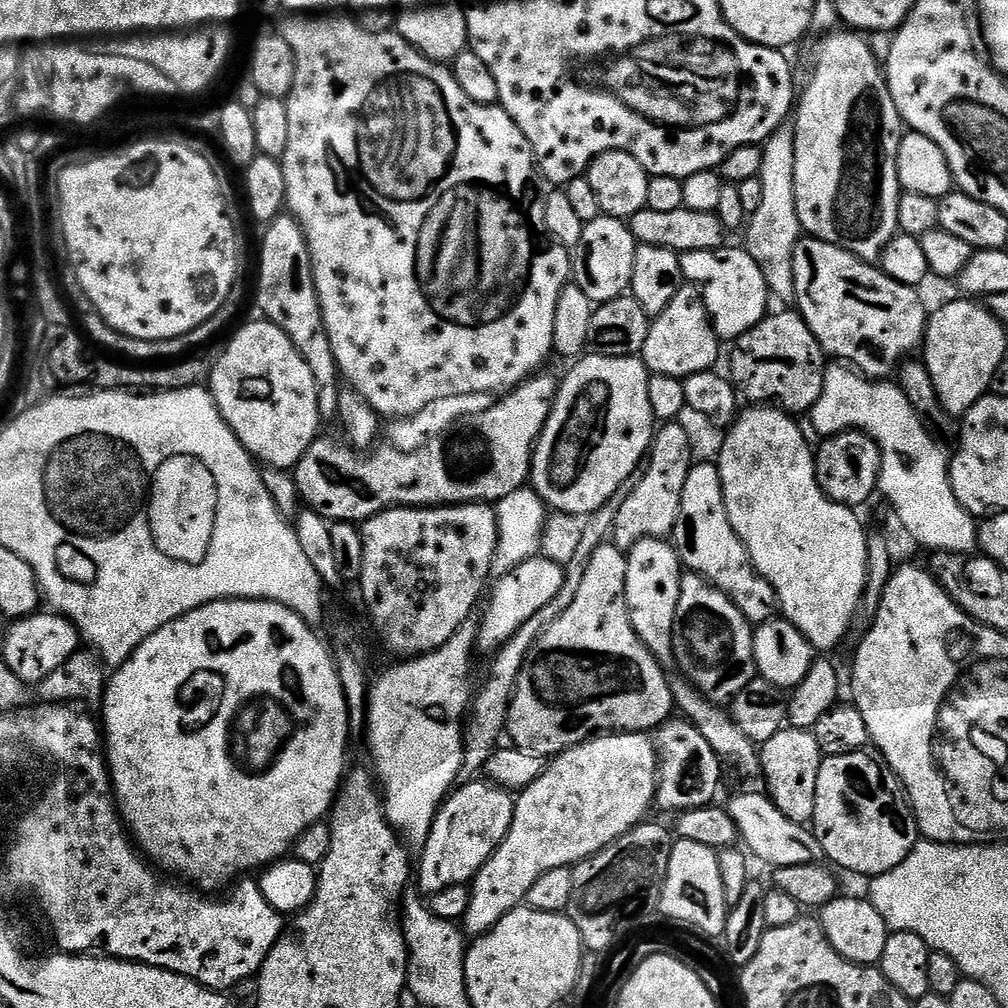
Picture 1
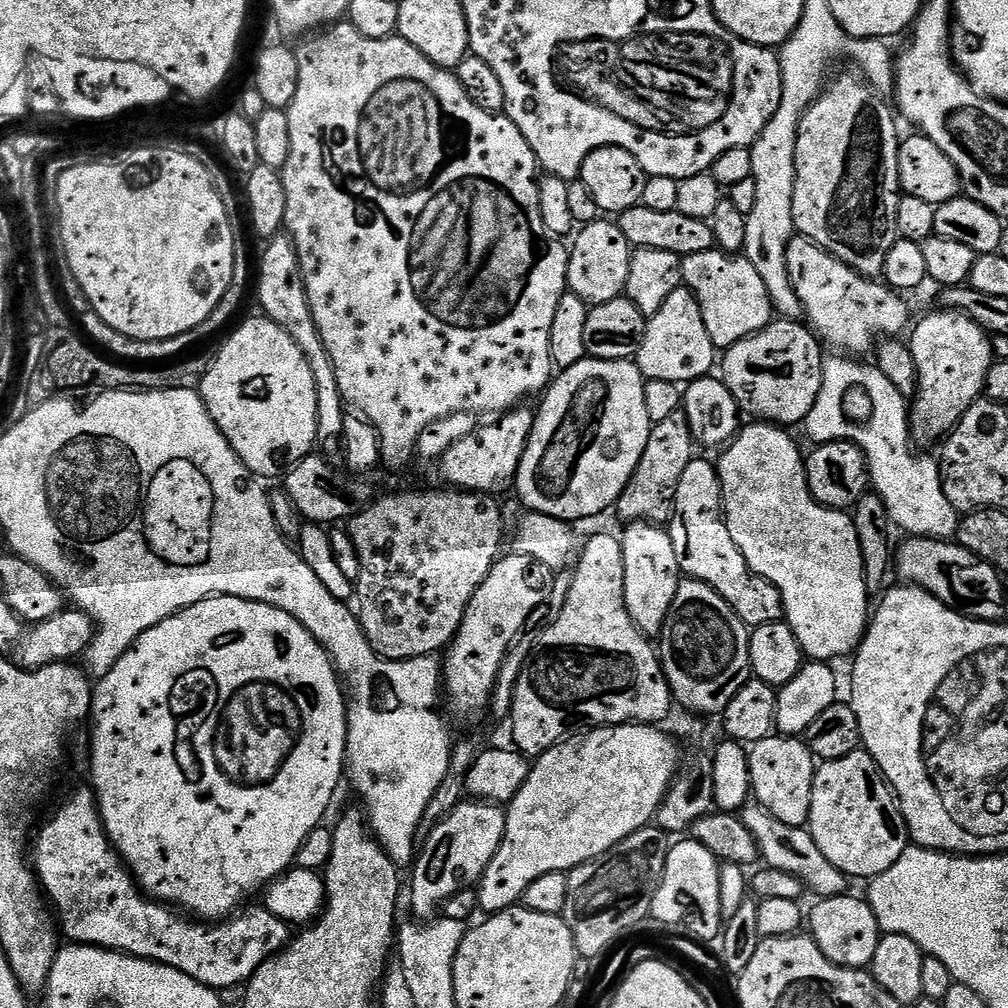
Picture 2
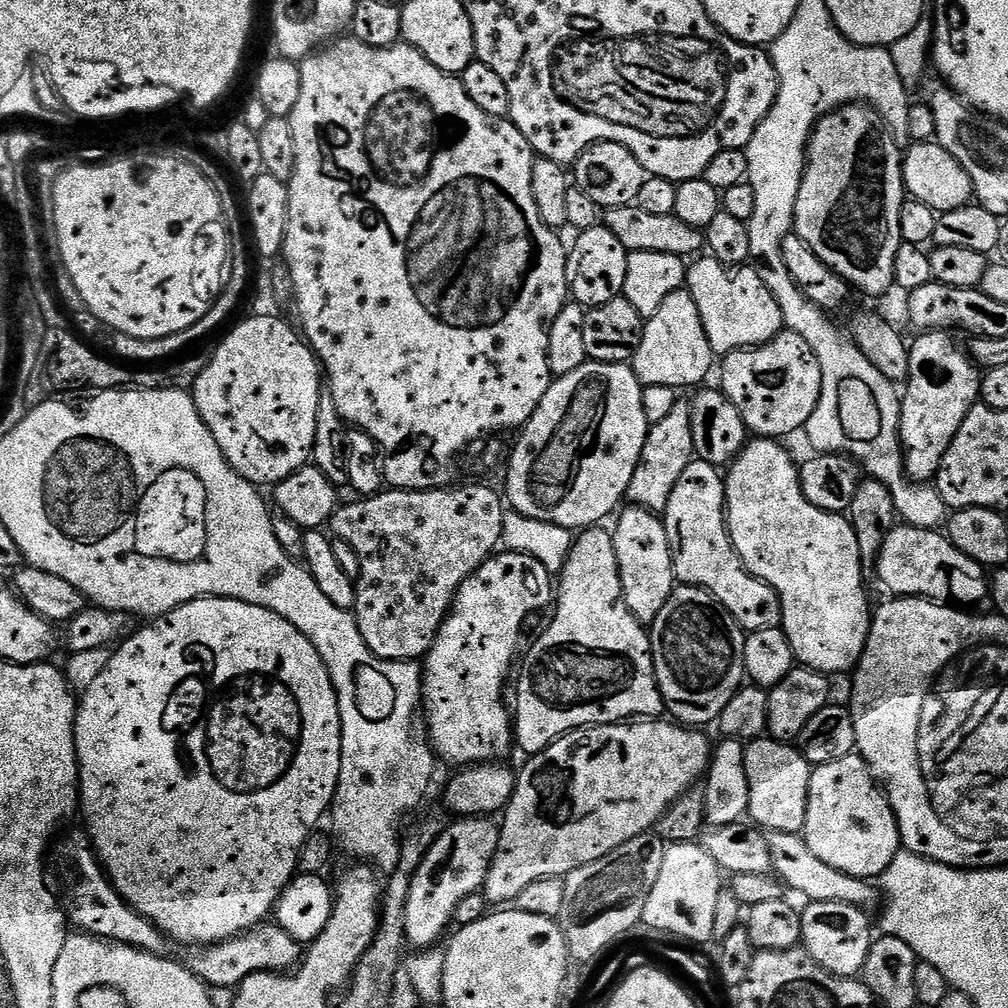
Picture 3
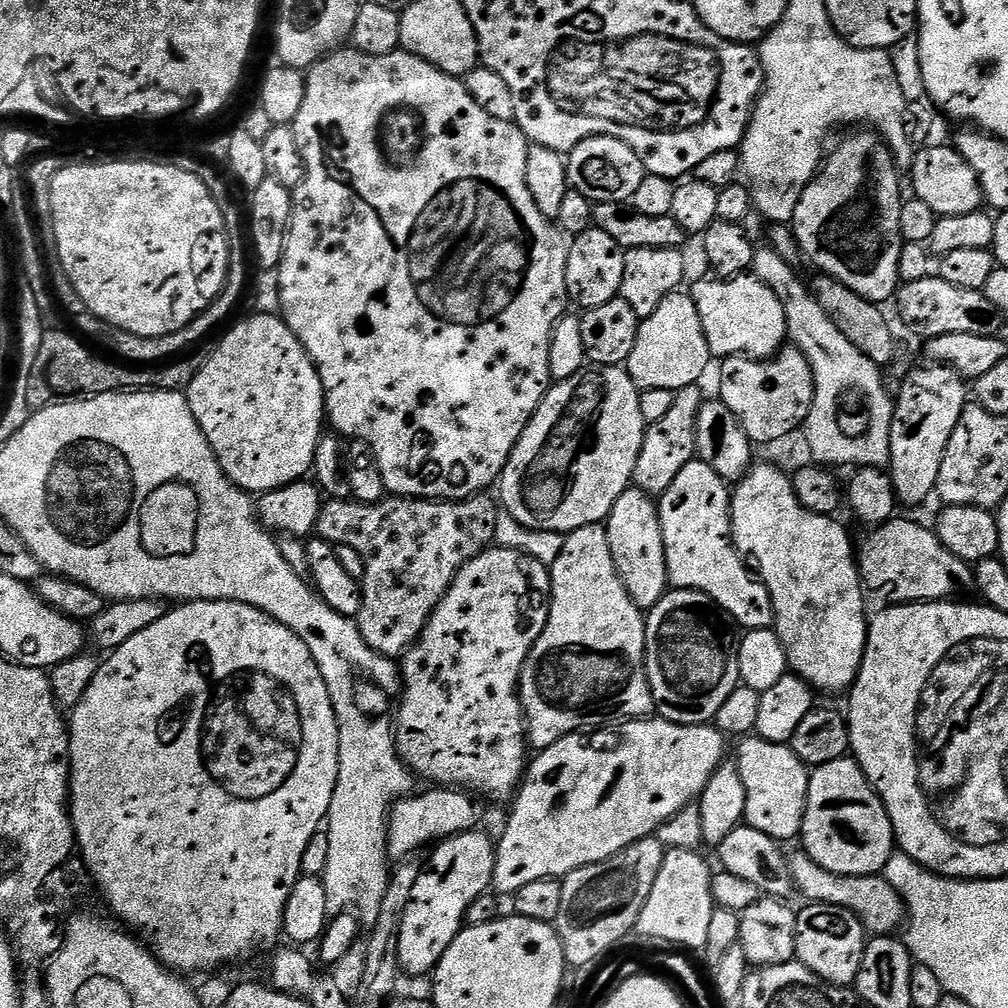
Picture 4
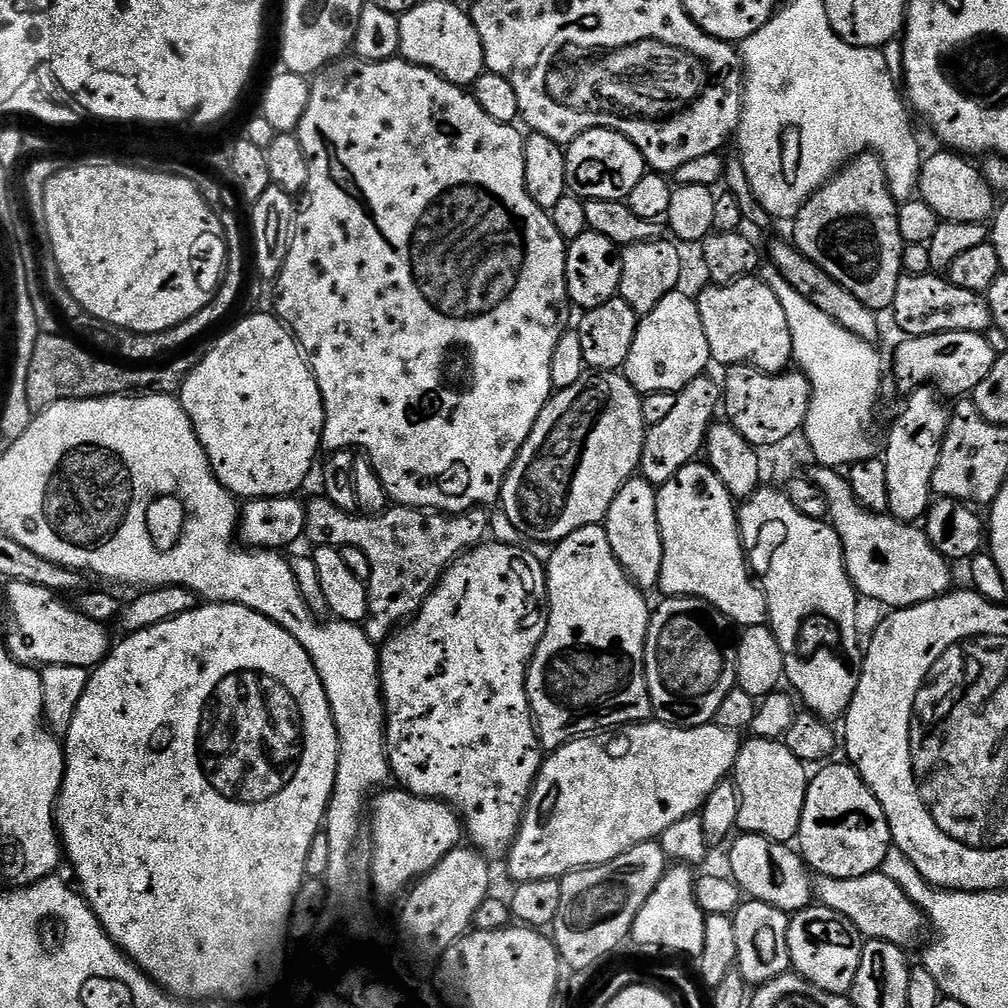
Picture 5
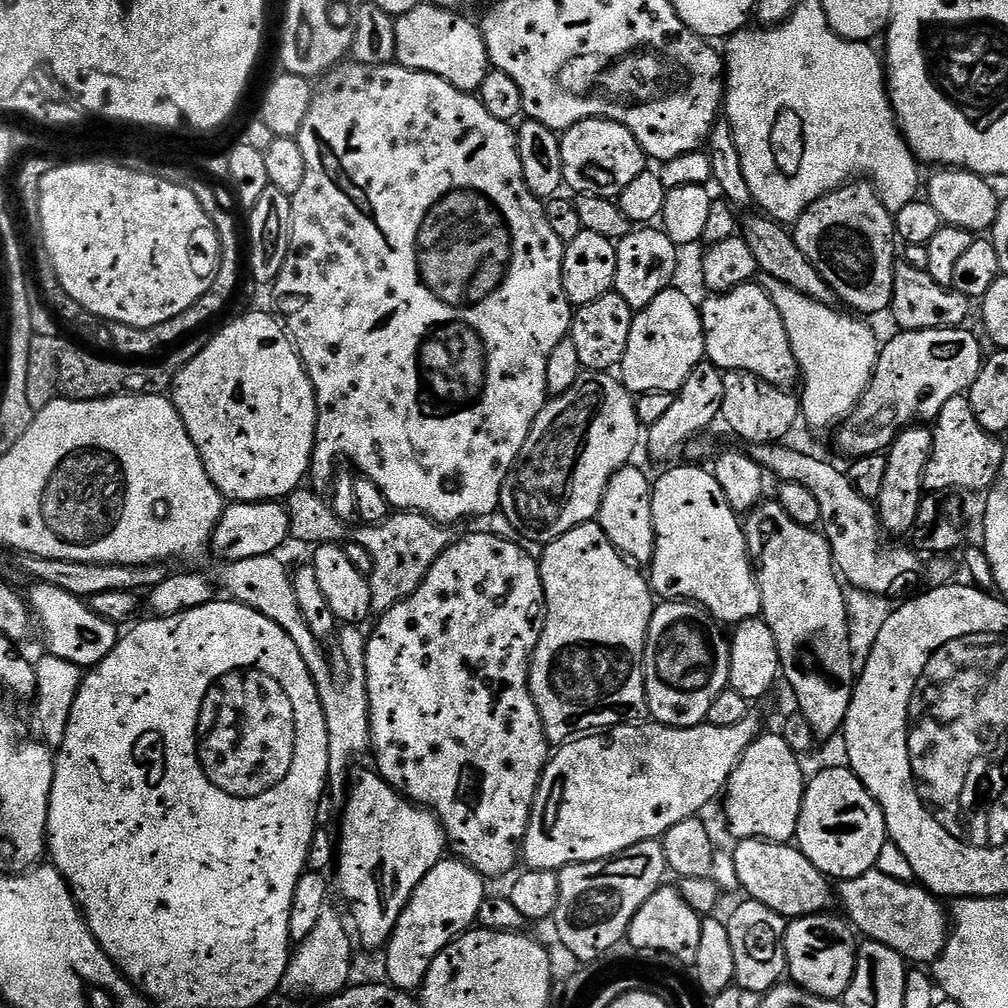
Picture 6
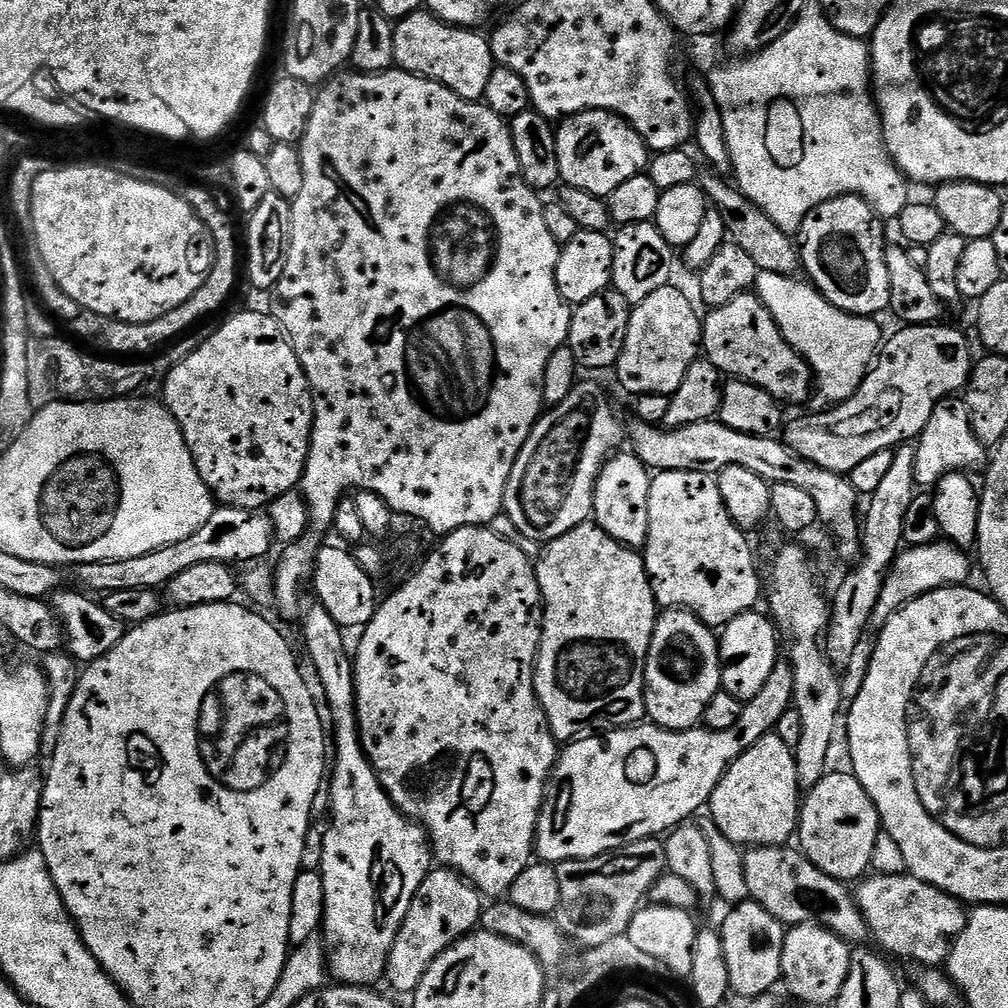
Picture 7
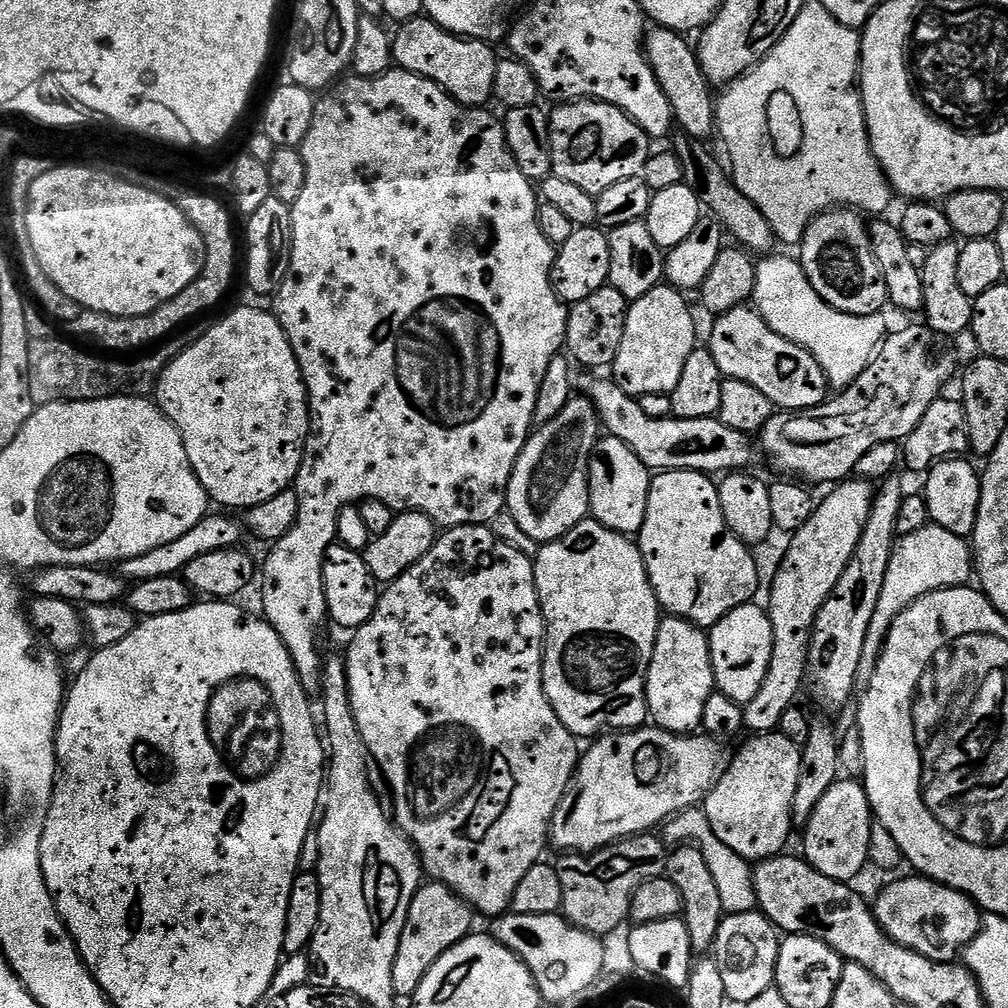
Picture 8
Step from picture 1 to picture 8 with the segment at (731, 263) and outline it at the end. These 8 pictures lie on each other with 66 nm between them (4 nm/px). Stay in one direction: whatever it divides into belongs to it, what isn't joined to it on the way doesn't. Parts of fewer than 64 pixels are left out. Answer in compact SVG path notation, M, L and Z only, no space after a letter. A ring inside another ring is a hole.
M755 307L735 308L715 317L714 323L716 325L712 328L712 337L706 341L706 347L714 354L714 362L718 362L718 370L722 370L722 374L727 379L741 380L754 386L754 390L762 390L762 394L770 398L773 406L790 412L816 408L829 399L830 385L822 366L818 366L818 362L802 346L774 334L774 330L770 330L770 326L766 326L766 322L757 314Z

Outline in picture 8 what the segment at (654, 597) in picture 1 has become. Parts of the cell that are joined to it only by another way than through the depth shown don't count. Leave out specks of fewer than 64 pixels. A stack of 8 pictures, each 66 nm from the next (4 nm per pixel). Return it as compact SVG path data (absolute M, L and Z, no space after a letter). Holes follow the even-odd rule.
M604 434L592 451L588 467L588 506L591 515L602 526L626 537L639 533L642 522L646 518L646 502L648 491L652 485L653 473L618 438Z

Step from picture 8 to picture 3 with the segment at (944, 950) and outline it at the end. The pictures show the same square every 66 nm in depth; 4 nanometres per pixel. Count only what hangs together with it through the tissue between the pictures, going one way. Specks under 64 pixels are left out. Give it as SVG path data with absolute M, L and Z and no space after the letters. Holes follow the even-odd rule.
M768 832L768 845L772 858L772 872L783 880L789 889L801 892L805 901L846 902L855 908L872 910L878 904L878 888L875 883L859 880L856 876L842 874L842 870L834 870L834 866L826 866L822 858L818 858L808 849L803 835L799 832Z

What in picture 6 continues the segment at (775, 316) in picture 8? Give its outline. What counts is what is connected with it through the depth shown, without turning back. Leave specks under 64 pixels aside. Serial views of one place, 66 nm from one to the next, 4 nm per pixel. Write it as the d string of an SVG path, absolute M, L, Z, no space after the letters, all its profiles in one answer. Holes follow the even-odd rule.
M761 275L758 283L768 291L769 298L778 306L794 358L800 364L804 392L800 396L803 423L812 428L832 428L844 423L863 398L872 375L881 345L876 336L855 315L843 316L835 307L819 304L816 300L798 294L786 282Z

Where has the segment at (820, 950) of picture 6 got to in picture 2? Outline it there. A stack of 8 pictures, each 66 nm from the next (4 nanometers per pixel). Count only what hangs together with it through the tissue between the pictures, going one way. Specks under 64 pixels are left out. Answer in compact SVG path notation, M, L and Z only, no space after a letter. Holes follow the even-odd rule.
M853 894L843 896L829 896L817 899L812 912L807 913L806 924L814 942L818 942L818 950L843 968L867 969L874 958L874 950L878 950L878 942L882 935L878 926L878 918L868 904L867 899L860 900Z

